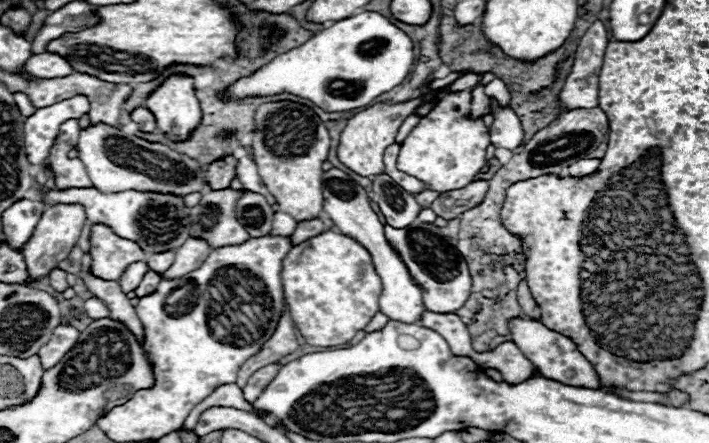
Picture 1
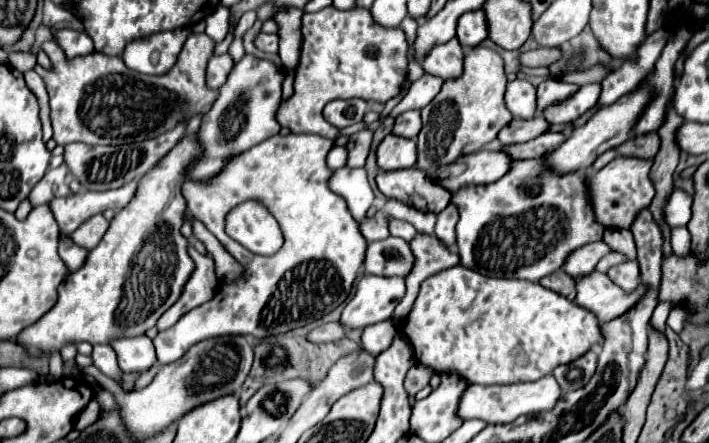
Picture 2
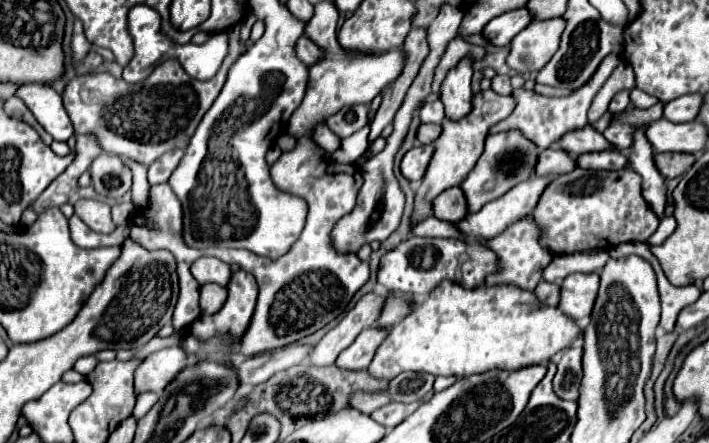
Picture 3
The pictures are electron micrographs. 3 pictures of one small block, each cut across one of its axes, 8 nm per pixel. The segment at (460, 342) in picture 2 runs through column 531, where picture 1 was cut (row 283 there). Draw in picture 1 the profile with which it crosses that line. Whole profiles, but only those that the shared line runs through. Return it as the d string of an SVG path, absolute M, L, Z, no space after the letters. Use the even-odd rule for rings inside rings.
M326 230L294 246L282 260L280 278L288 312L312 346L348 344L380 310L380 276L376 274L370 252L350 236L334 230Z

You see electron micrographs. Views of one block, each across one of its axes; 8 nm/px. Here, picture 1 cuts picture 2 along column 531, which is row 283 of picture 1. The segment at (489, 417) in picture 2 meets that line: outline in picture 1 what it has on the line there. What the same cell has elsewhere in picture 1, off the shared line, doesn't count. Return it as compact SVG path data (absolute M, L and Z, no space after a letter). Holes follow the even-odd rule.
M332 168L328 172L324 172L324 214L334 222L336 228L340 228L342 234L352 236L354 240L358 240L372 256L374 260L374 268L378 272L378 276L382 278L382 292L380 292L380 312L386 312L386 316L390 320L402 320L402 322L410 322L416 324L422 316L422 312L426 310L422 304L422 292L420 286L412 280L410 270L406 268L404 260L400 258L400 254L390 246L390 242L384 236L384 224L380 222L378 214L372 210L372 200L368 198L366 190L354 182L348 174L344 174L338 168Z

